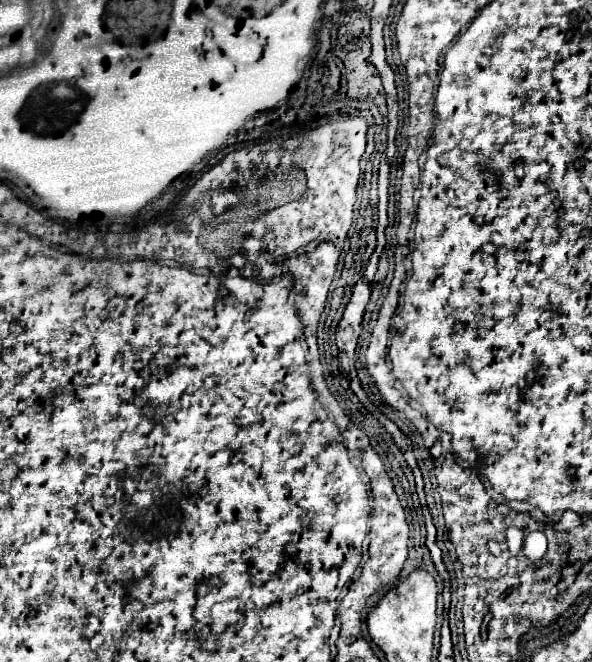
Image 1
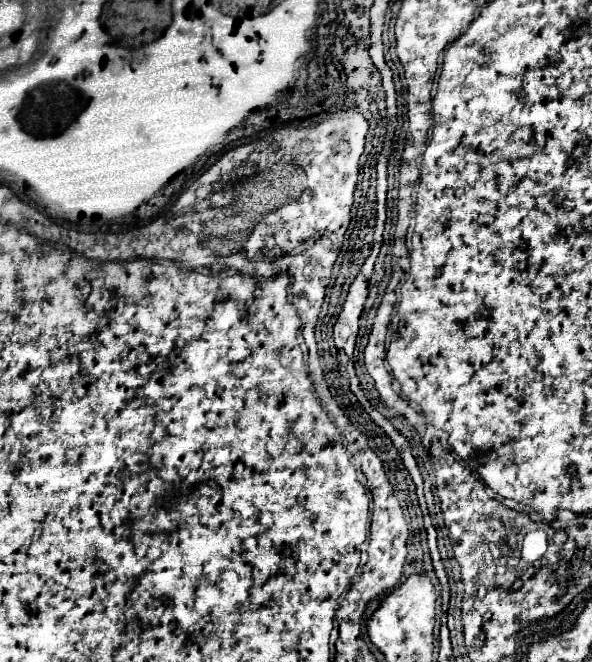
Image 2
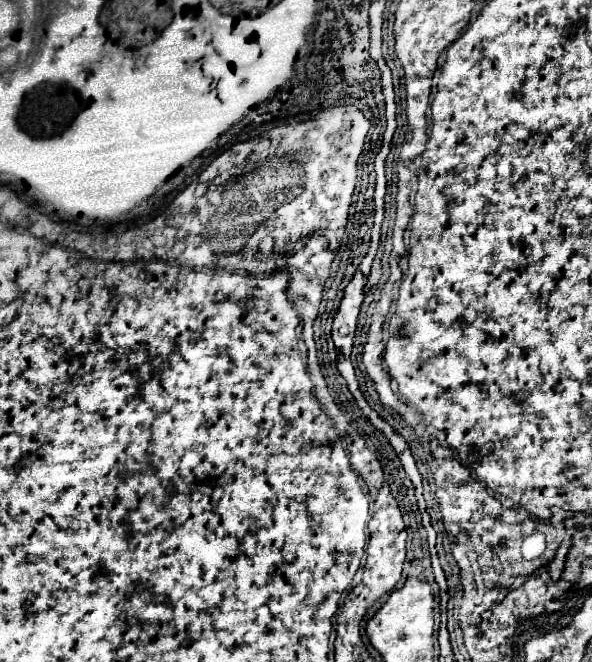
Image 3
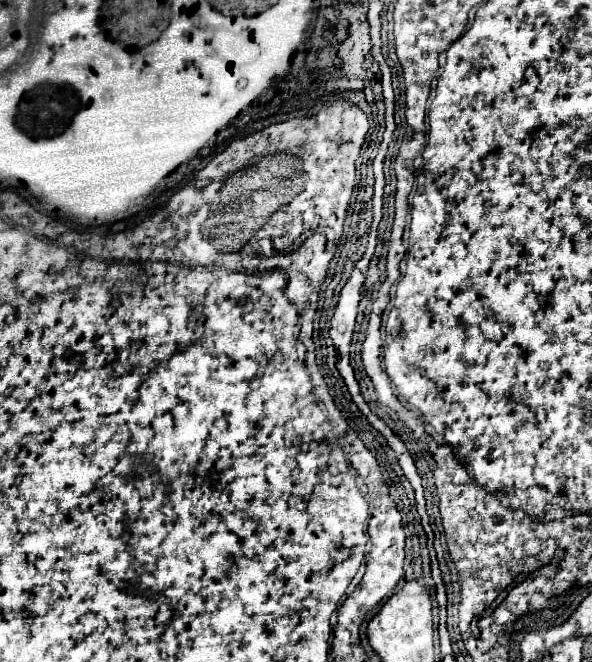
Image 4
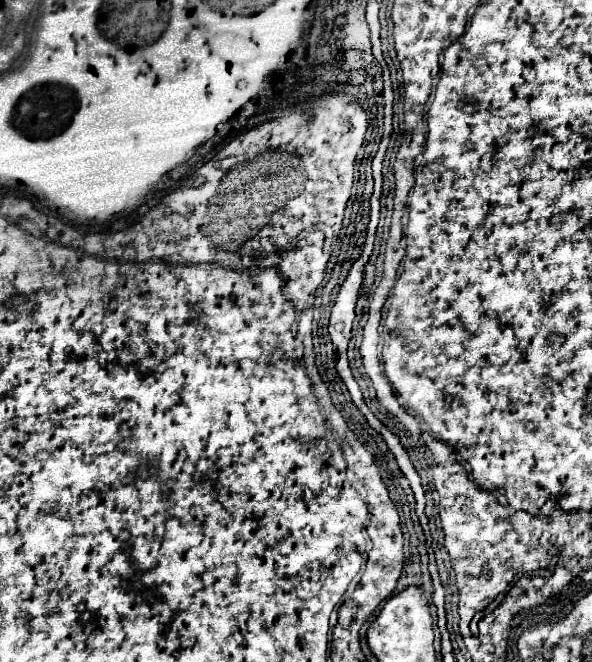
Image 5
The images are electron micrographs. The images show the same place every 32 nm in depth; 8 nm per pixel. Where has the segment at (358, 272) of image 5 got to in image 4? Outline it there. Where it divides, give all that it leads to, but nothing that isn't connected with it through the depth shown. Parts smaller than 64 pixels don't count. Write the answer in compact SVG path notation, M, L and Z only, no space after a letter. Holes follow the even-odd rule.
M372 232L370 240L368 240L366 254L354 266L350 280L346 282L346 286L340 292L340 300L338 300L338 306L336 306L334 316L332 316L330 338L332 338L336 350L340 352L342 358L348 358L348 354L350 354L350 342L352 342L352 334L354 334L354 322L356 322L356 314L358 314L358 304L362 300L360 288L362 288L362 284L366 280L368 264L370 264L372 256L374 256L376 244L378 244L378 238L376 238L376 232Z

